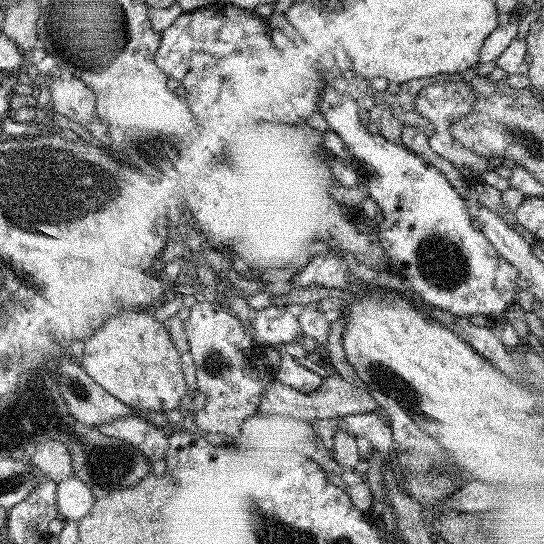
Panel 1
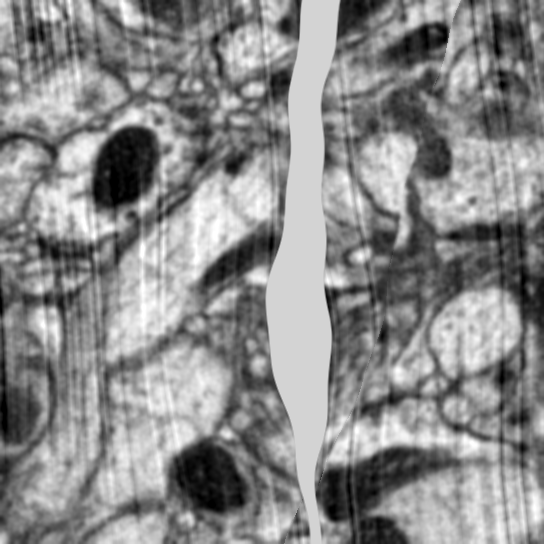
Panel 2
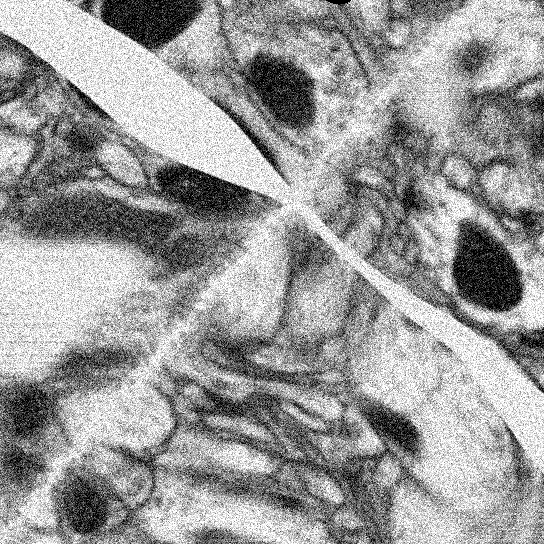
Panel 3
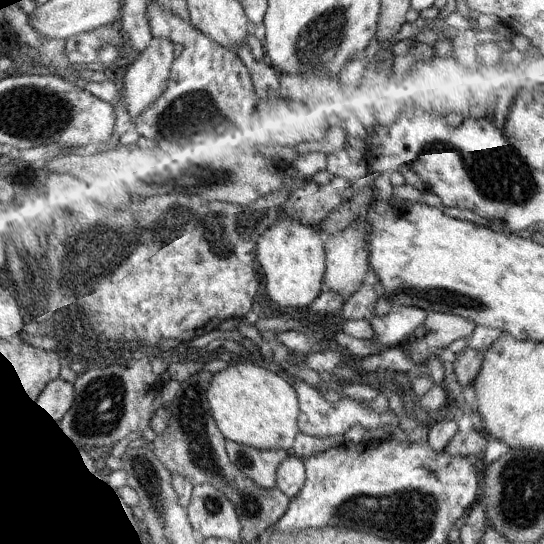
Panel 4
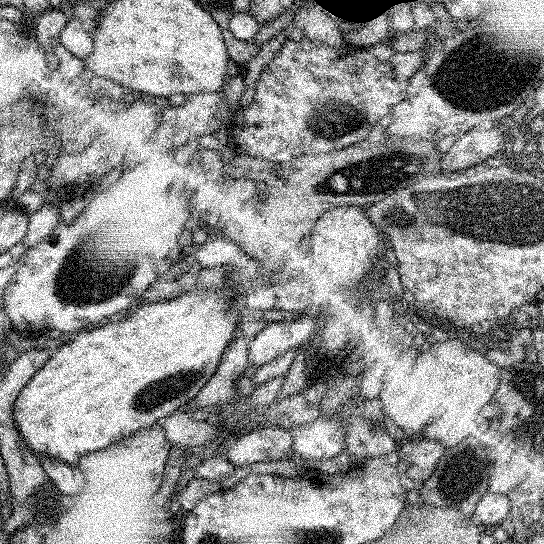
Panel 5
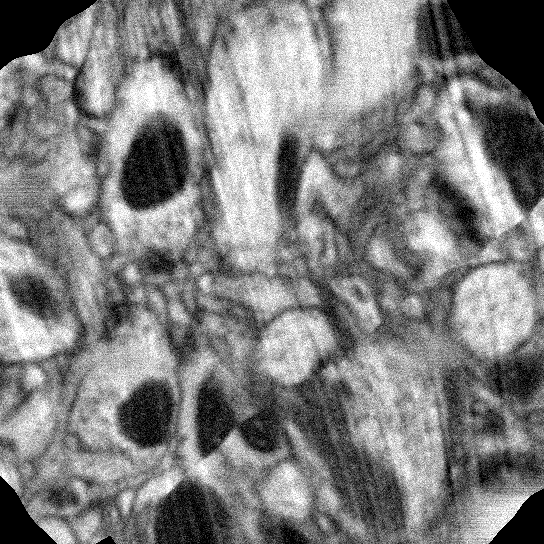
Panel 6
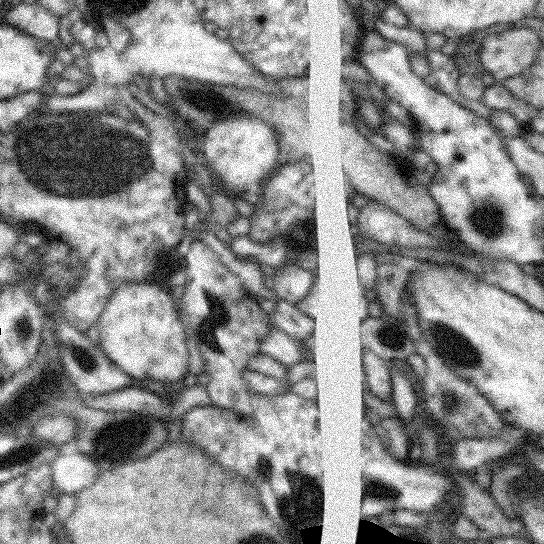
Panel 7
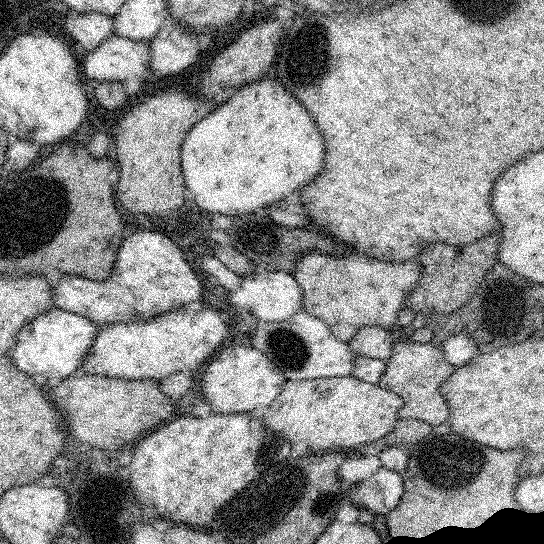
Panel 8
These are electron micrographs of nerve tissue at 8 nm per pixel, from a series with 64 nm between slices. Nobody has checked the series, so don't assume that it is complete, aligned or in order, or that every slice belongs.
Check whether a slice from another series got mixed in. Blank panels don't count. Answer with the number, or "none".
8

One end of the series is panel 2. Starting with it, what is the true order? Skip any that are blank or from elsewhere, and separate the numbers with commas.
2, 4, 6, 3, 5, 1, 7

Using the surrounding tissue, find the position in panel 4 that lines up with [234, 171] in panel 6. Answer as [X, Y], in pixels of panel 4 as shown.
[480, 252]

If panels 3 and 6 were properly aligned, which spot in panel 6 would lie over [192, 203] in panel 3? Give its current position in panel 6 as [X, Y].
[275, 412]

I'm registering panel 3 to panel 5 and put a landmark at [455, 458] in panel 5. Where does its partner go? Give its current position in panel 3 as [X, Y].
[95, 487]

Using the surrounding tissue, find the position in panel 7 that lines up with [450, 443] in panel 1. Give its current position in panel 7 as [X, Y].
[481, 383]

